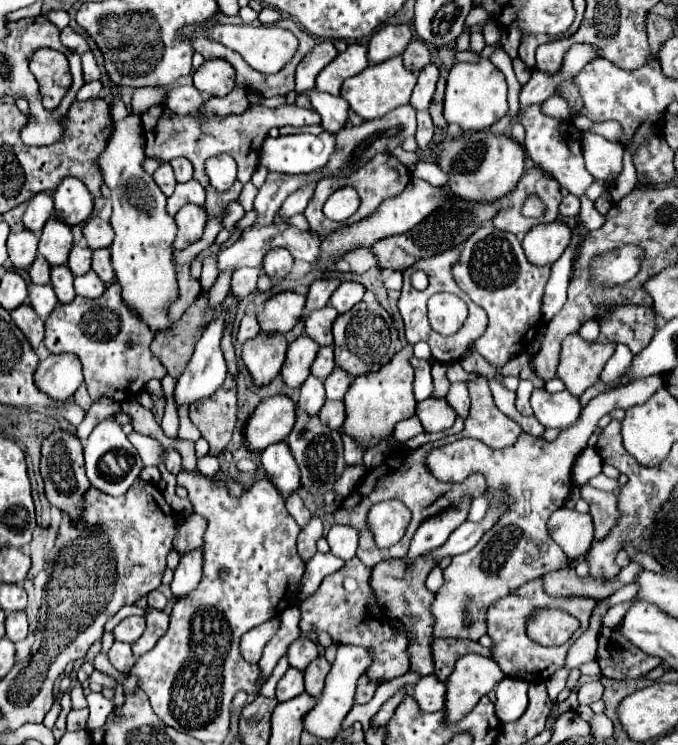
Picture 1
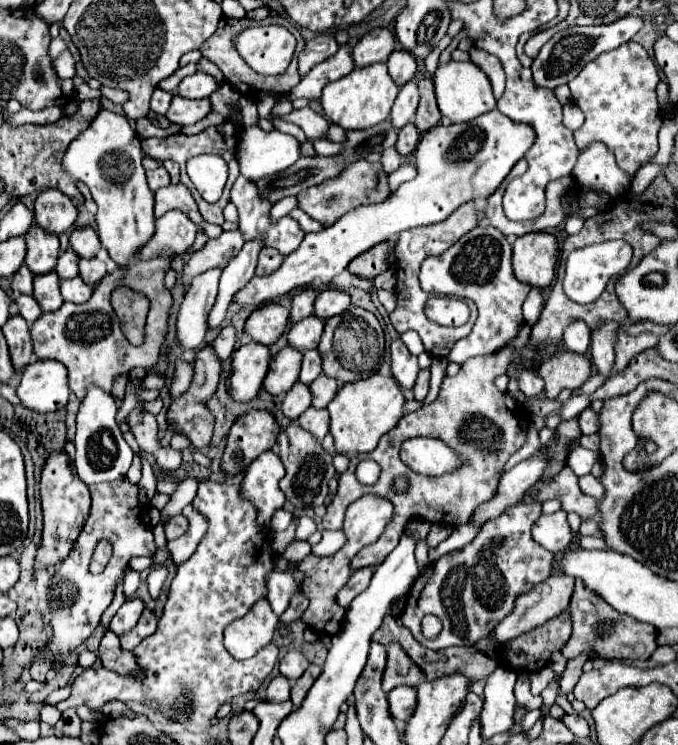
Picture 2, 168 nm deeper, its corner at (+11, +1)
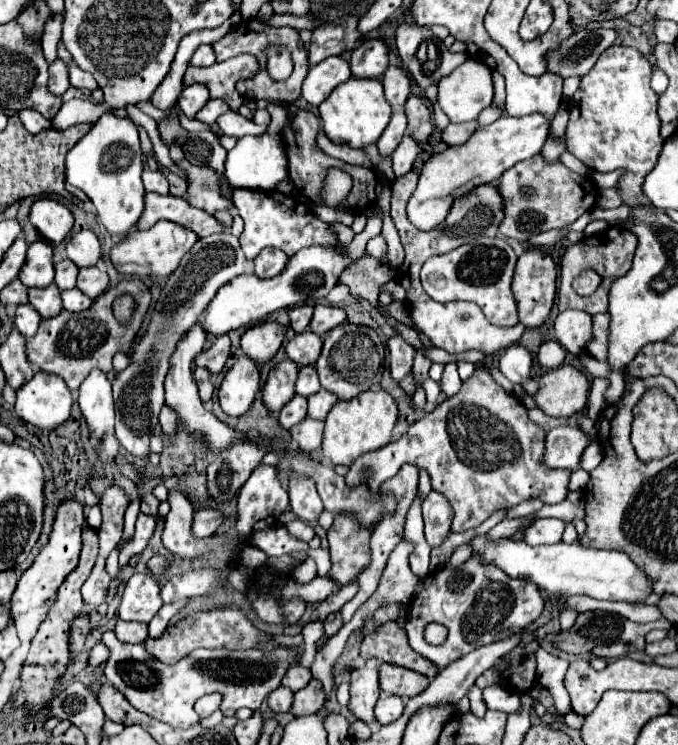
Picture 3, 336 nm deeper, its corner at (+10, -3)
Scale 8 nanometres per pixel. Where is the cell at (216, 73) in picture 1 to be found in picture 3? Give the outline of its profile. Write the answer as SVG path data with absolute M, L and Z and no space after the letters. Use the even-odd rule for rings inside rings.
M190 85L190 87L184 87L184 91L178 99L178 105L186 113L186 117L194 119L194 113L198 109L202 109L202 105L206 105L208 99L210 99L210 93L204 85Z

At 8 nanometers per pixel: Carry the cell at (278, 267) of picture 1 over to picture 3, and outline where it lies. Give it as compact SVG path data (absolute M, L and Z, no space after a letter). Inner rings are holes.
M264 249L256 259L254 259L254 273L258 277L270 279L278 275L288 261L288 255L278 251L278 249Z

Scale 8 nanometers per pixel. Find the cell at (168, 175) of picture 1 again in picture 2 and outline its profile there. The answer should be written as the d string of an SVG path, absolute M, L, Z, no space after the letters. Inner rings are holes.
M157 167L155 171L147 171L147 183L151 191L157 191L159 187L167 187L169 185L169 173L165 171L165 167Z

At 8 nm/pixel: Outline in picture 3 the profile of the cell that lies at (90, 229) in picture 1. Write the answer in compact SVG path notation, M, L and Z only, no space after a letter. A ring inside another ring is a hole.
M92 231L74 233L66 245L68 259L72 259L78 267L92 267L100 259L100 241Z

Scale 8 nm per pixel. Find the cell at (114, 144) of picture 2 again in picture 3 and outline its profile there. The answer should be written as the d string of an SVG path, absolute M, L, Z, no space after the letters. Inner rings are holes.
M104 113L66 155L66 181L88 195L102 225L110 235L120 235L120 239L130 235L144 213L146 191L140 179L142 169L144 165L136 125L130 119L120 119L112 113Z

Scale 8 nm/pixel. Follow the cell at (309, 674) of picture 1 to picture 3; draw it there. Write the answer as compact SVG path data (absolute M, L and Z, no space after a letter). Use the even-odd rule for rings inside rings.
M312 679L304 689L294 693L294 703L292 703L292 713L296 717L300 715L312 715L316 713L326 701L322 683L318 679Z

